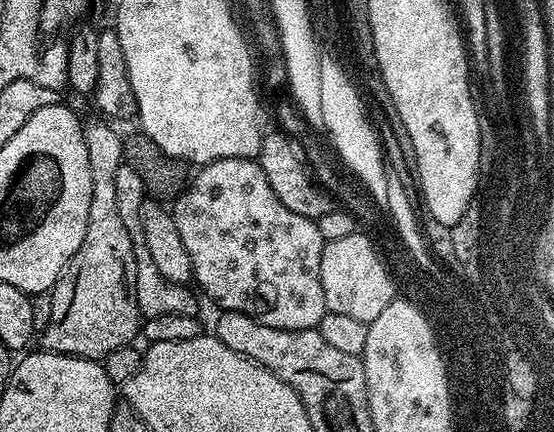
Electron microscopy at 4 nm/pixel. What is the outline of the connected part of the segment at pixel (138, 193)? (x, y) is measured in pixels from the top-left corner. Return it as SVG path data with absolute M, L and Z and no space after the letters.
M122 164L118 168L118 176L114 176L114 192L118 195L118 216L122 216L122 224L126 224L126 232L132 237L134 260L136 261L136 295L138 308L144 318L154 316L190 316L196 314L196 298L188 291L187 285L166 280L158 268L154 268L154 260L150 260L150 252L146 248L146 236L142 236L142 220L140 209L146 201L146 191L142 176L134 167Z

